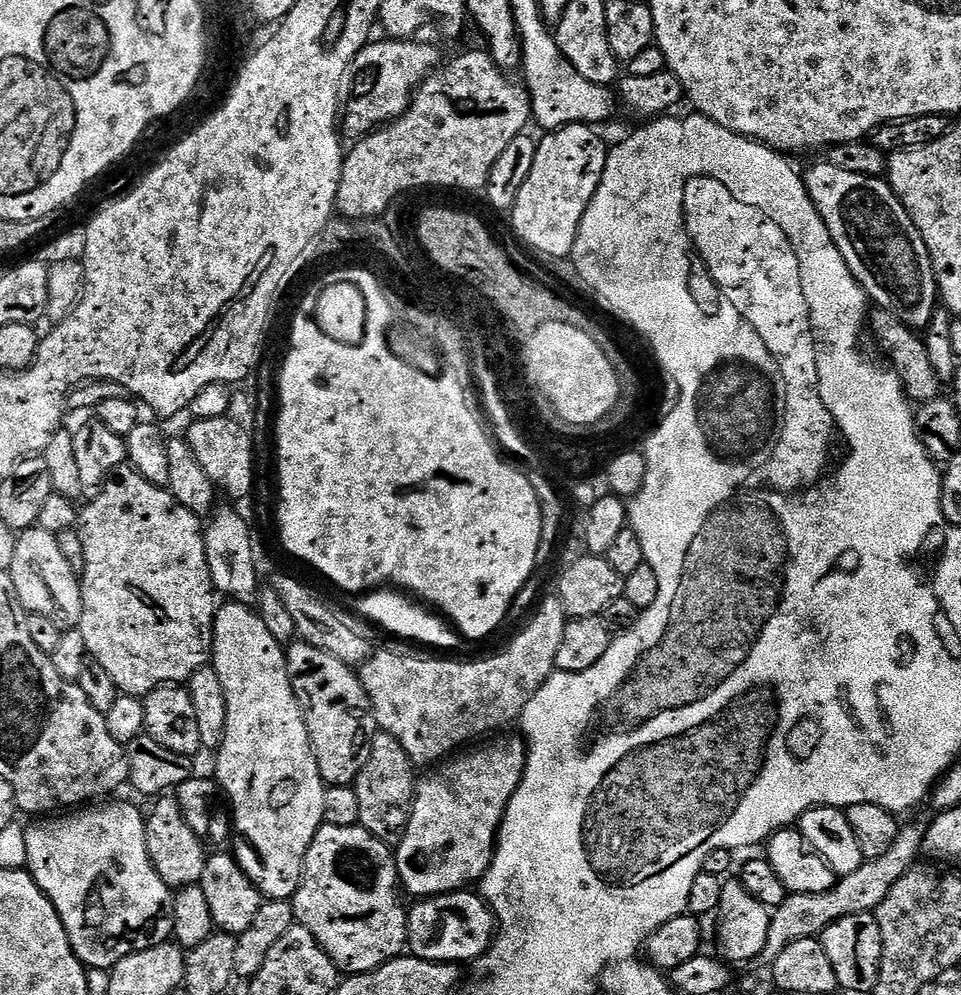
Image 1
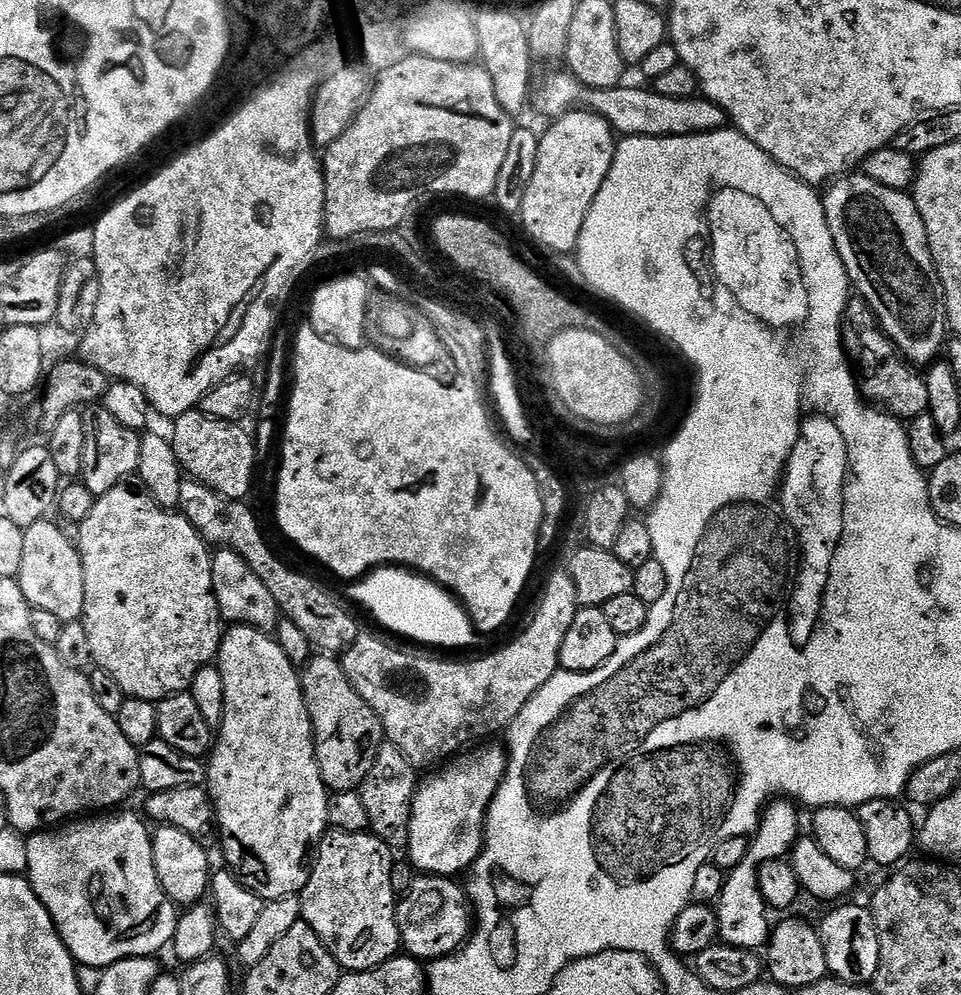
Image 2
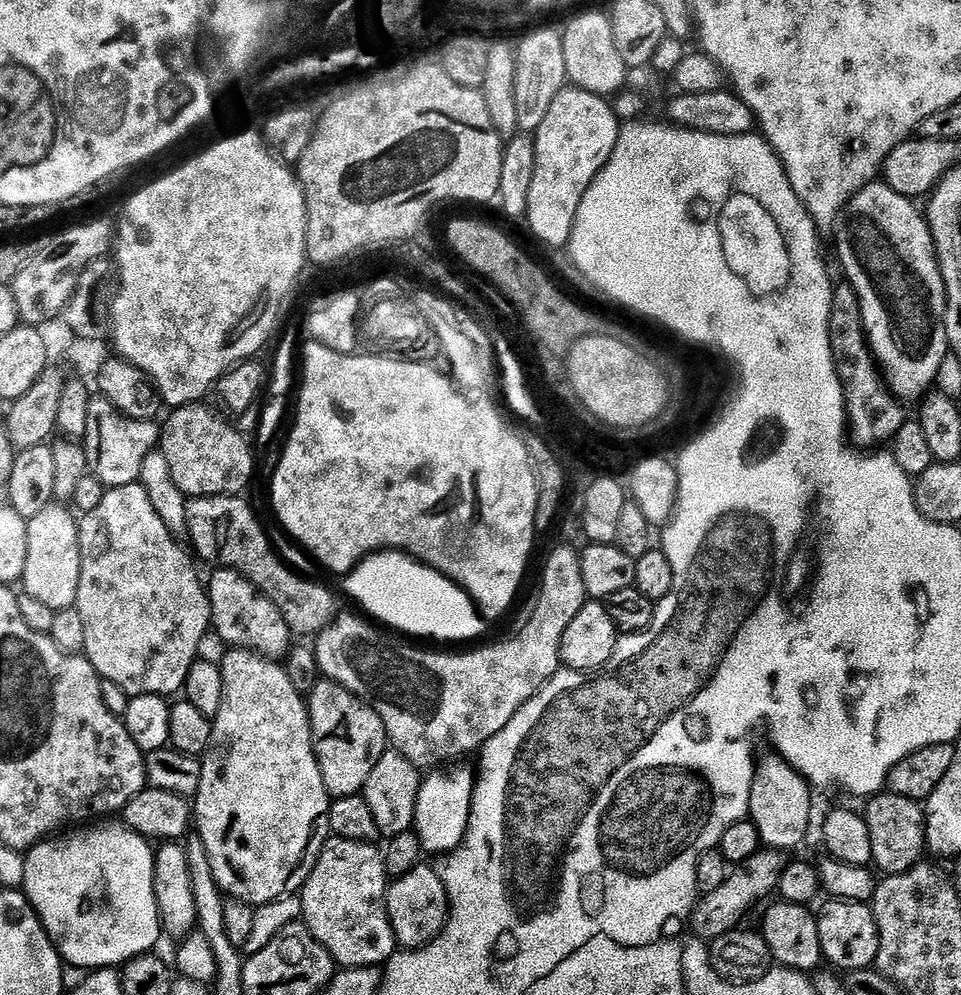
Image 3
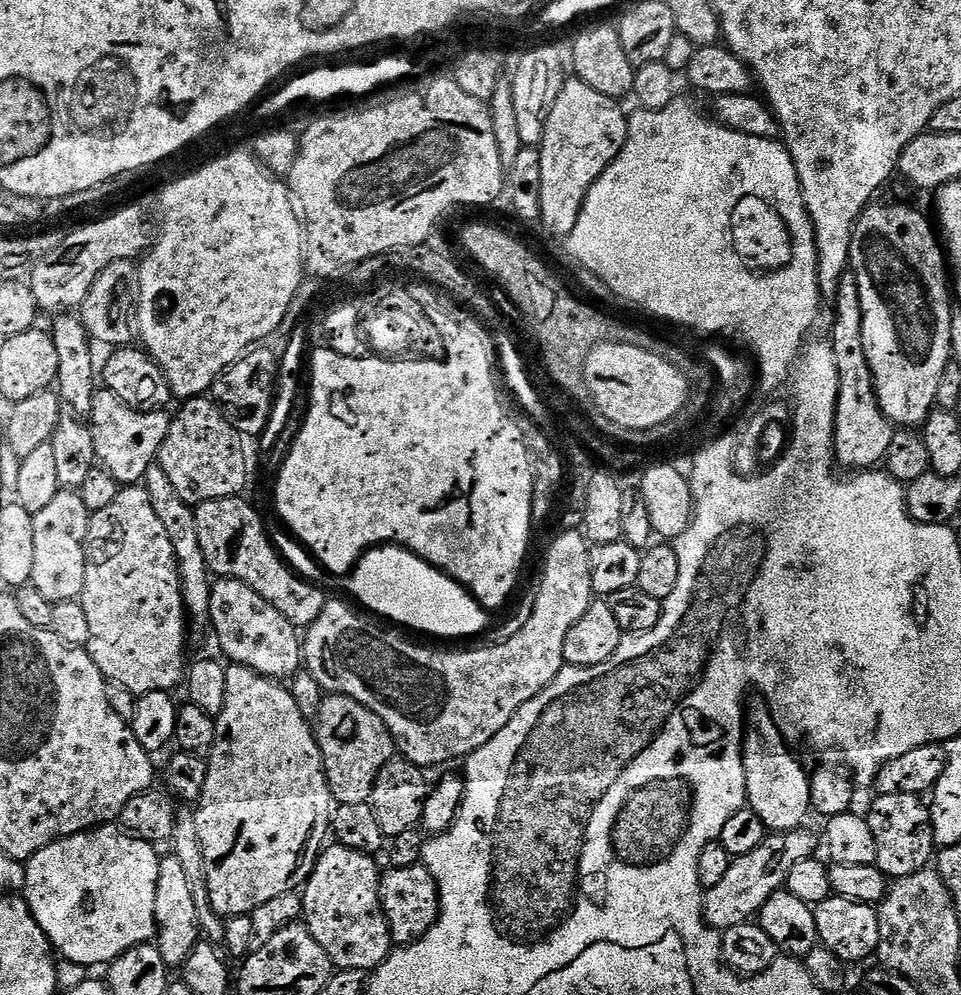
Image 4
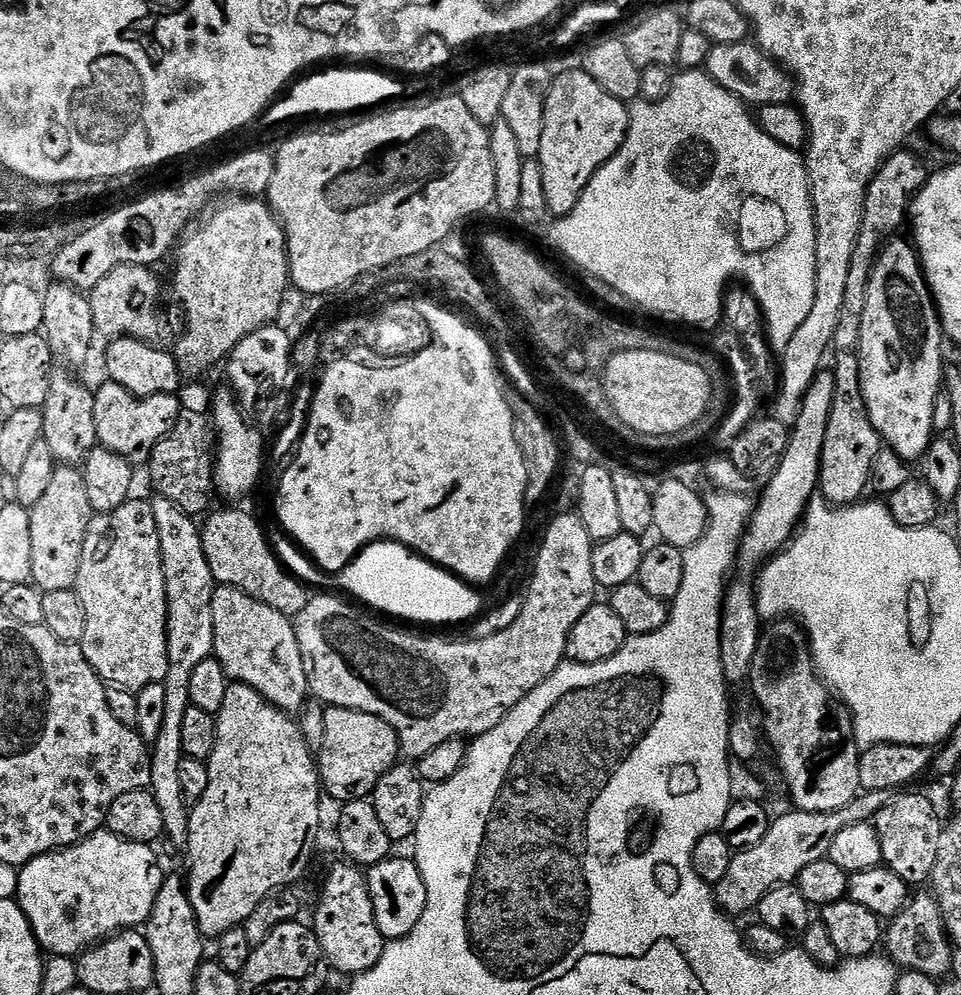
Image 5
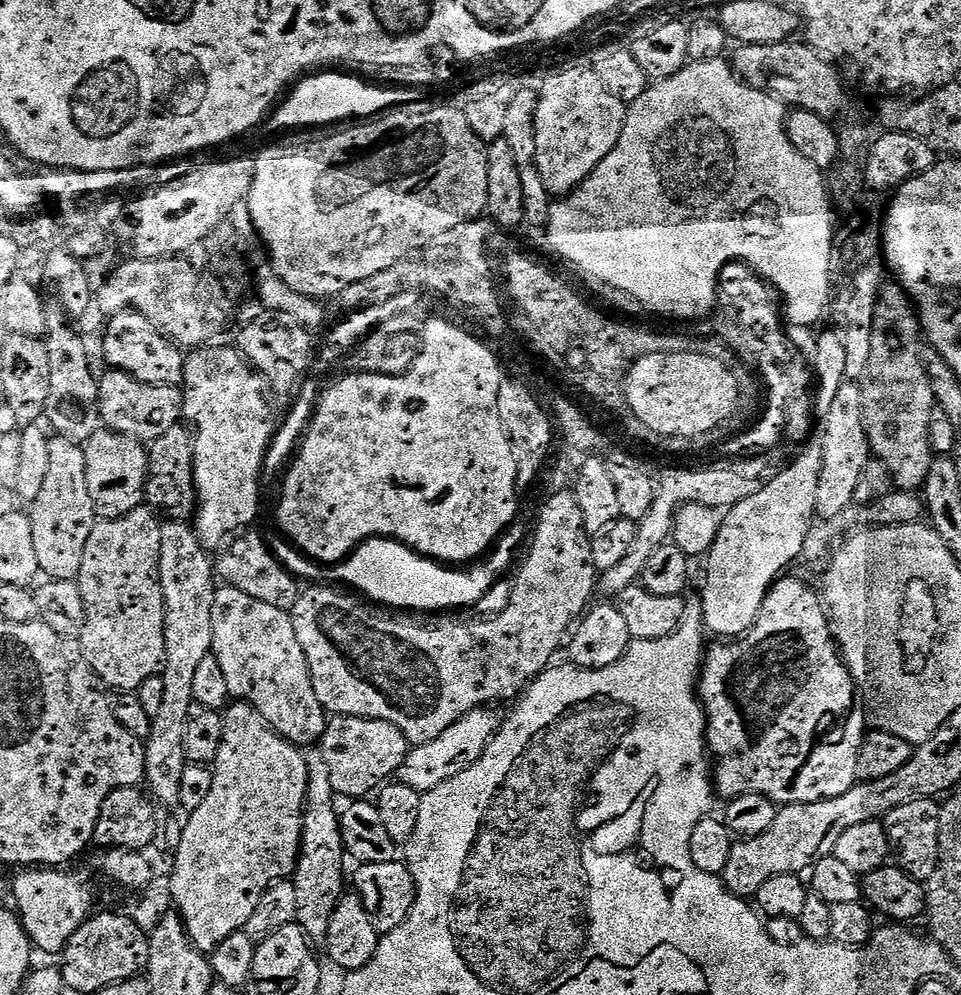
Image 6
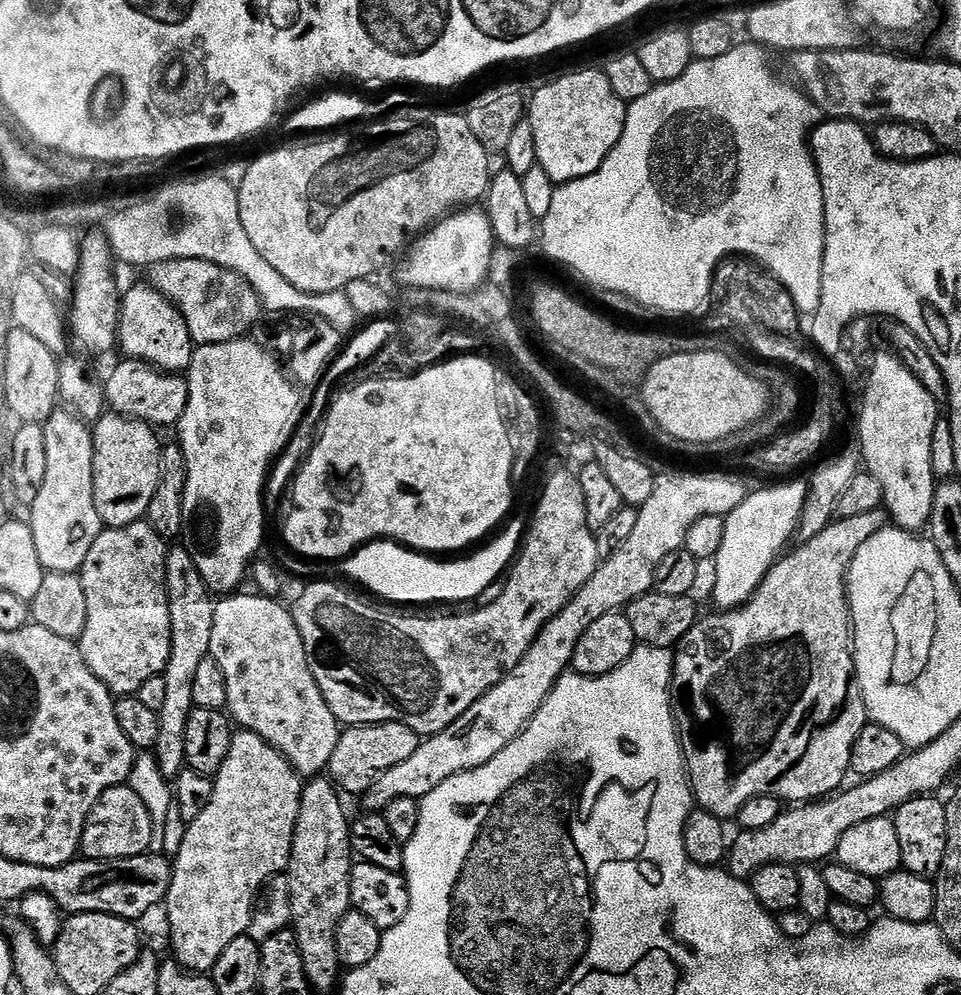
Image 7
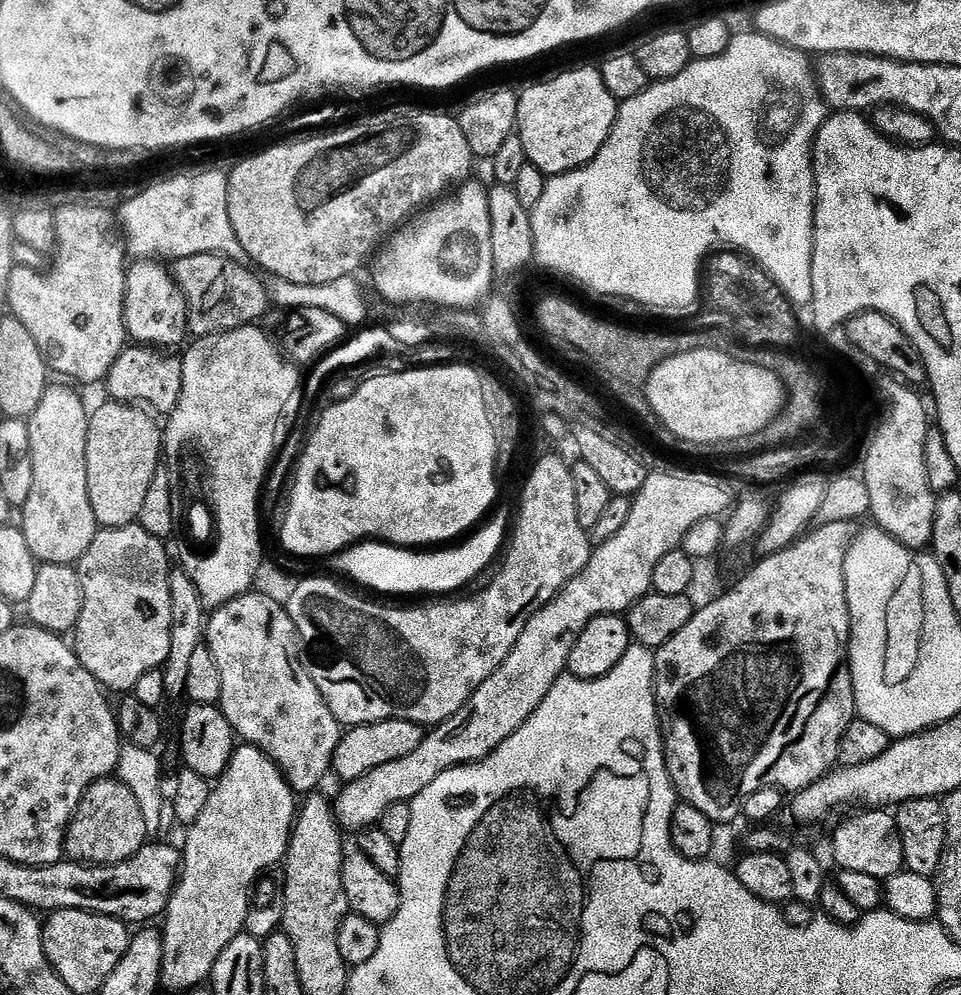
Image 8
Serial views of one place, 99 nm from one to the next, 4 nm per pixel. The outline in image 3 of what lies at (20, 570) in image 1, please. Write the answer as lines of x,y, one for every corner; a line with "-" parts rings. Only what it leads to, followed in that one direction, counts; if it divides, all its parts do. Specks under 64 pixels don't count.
53,502
38,510
38,514
27,522
23,591
30,598
38,598
38,602
50,606
56,613
73,607
78,598
80,577
80,526
77,517
63,503

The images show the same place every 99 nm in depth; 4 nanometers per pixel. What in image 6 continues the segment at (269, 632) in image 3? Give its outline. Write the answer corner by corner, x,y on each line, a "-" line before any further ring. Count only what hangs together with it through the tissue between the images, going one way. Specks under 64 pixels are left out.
217,587
212,615
212,655
218,658
218,663
222,666
233,701
243,702
258,710
264,721
291,744
319,745
329,717
322,702
318,702
318,694
314,694
314,682
310,678
306,654
302,654
302,645
298,642
298,634
294,634
294,622
289,613
278,610
278,606
270,606
267,602
258,602
258,598
242,594
242,590

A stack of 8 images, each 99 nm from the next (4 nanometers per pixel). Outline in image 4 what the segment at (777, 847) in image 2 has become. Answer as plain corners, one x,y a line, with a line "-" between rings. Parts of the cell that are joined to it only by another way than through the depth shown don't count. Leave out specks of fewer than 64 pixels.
759,694
746,700
746,727
742,766
746,770
747,805
763,820
767,831
792,832
803,827
808,812
811,813
811,781
809,769
804,769
791,752
780,727
774,722
768,701

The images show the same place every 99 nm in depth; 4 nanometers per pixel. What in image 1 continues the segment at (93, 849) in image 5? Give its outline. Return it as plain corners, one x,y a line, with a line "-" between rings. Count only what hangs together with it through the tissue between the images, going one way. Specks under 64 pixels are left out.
108,804
101,812
84,812
88,810
72,810
67,814
52,814
47,818
37,819
29,823
24,829
26,834
26,846
28,847
27,871
30,873
32,881
50,898
54,910
58,910
58,918
62,918
62,926
70,938
70,946
74,954
79,958
80,963
88,968
107,968
111,969
122,958
126,958
135,952
141,952
147,948
157,948
159,944
169,943
173,939
174,930
174,910
176,909
176,897
173,889
158,878
154,866
150,862
150,854
146,846
146,823
145,813
139,812
132,804

